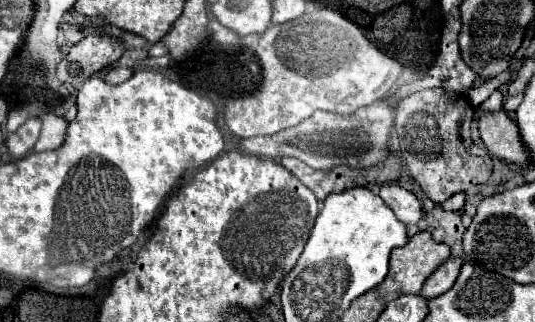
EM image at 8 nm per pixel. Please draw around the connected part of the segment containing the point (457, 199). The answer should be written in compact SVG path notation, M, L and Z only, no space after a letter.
M459 192L459 194L455 194L455 196L451 196L445 204L443 204L443 208L445 210L463 210L463 206L465 206L465 200L467 200L467 194L465 192Z

